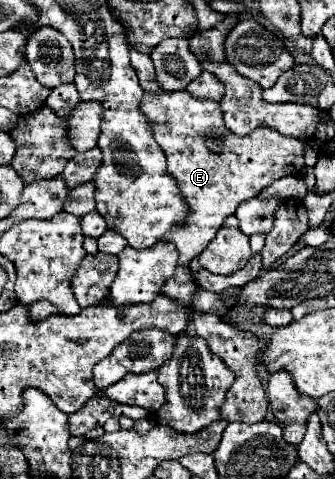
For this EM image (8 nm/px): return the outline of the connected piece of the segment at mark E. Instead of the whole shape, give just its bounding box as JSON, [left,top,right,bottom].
[141,91,305,301]

